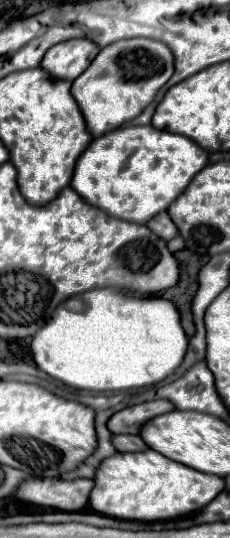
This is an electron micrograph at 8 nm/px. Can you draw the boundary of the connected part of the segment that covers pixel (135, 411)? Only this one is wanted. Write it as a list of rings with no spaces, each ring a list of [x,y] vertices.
[[[152,400],[152,402],[142,402],[142,404],[136,404],[132,408],[124,408],[120,412],[116,412],[110,422],[108,422],[108,428],[114,432],[114,434],[140,434],[142,426],[156,418],[158,414],[166,414],[166,412],[172,412],[176,410],[176,406],[168,400]]]

